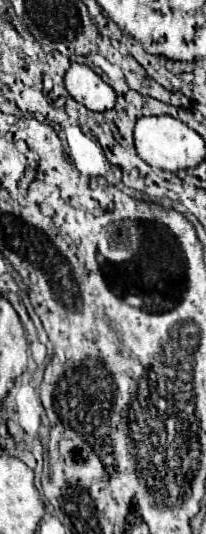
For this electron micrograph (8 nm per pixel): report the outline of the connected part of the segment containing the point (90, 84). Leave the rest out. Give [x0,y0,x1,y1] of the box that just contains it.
[64,64,116,112]

